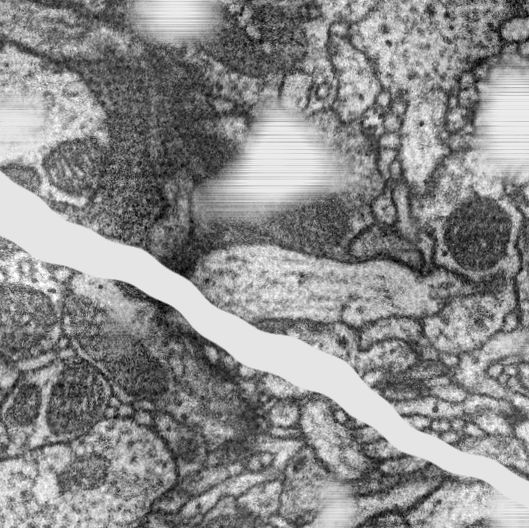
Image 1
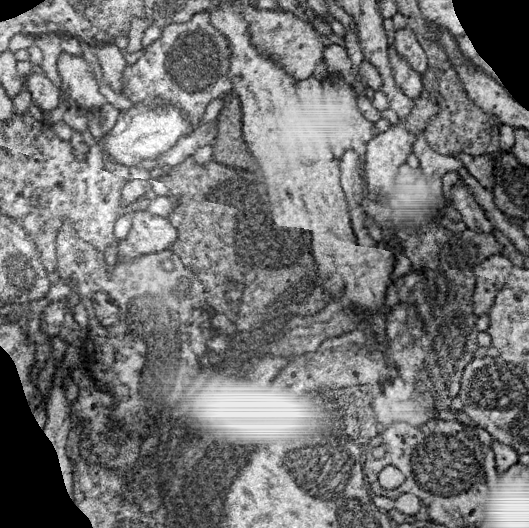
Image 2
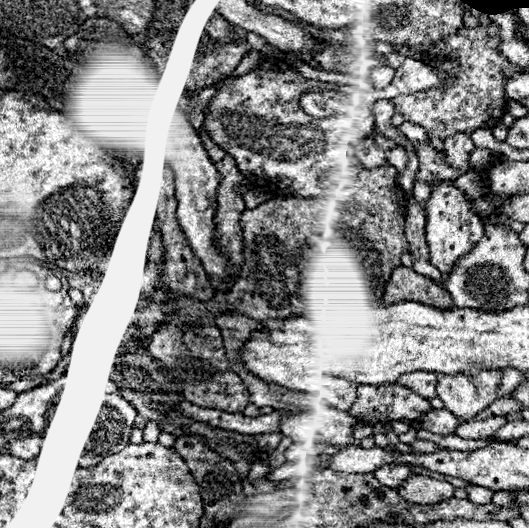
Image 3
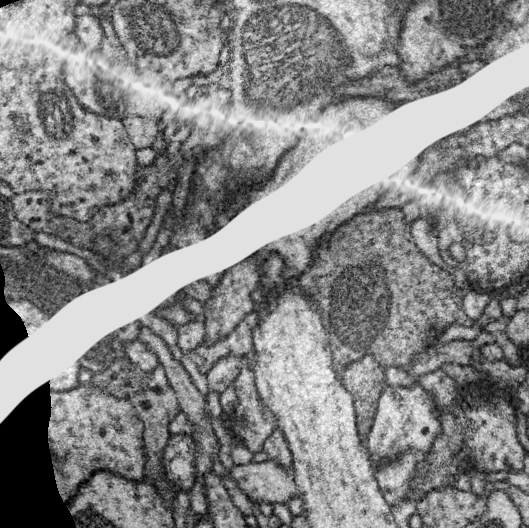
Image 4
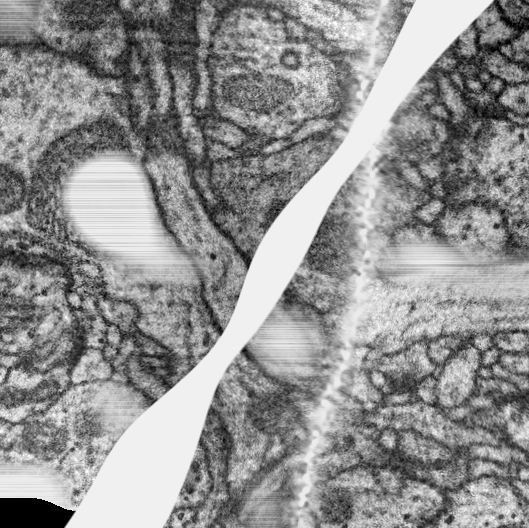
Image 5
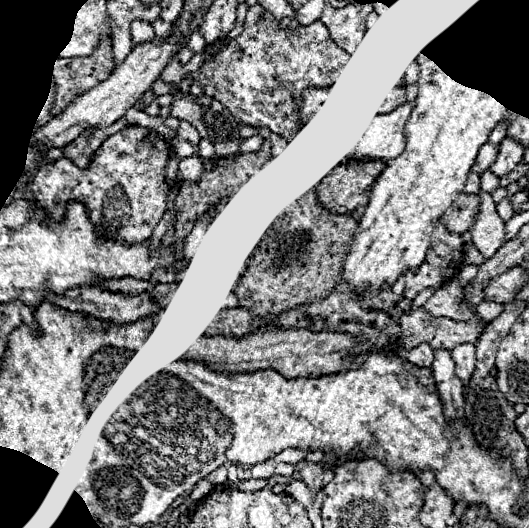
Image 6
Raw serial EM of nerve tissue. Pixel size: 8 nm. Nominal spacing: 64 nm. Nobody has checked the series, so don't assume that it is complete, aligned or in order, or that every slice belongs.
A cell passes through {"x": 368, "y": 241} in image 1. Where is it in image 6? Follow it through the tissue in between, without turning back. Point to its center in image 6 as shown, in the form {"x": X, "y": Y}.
{"x": 344, "y": 190}

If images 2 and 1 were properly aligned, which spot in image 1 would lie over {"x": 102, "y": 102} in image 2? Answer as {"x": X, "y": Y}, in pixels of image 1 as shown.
{"x": 474, "y": 127}

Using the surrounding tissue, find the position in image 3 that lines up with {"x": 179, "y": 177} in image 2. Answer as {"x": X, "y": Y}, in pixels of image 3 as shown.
{"x": 395, "y": 229}

